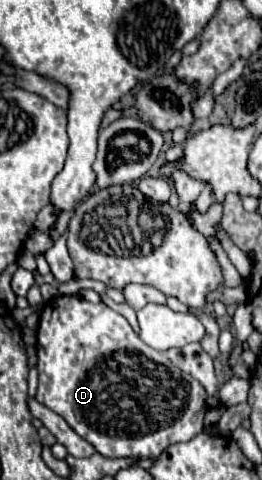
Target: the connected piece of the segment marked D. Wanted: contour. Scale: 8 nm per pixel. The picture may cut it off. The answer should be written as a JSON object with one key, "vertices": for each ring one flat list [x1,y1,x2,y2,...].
{"vertices":[[58,296,40,312,38,326,38,390,36,400,60,414,68,426,90,442,106,458,154,460,174,442,188,442,204,430,208,410,220,406,220,396,210,396,206,388,188,372,176,368,162,352,146,346,124,316,106,304,92,304,82,296]]}

